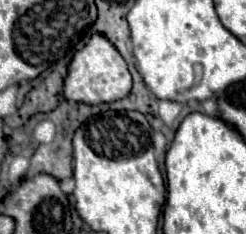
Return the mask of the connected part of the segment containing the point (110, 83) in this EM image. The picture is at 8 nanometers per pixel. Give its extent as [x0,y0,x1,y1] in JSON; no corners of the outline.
[64,34,132,104]

